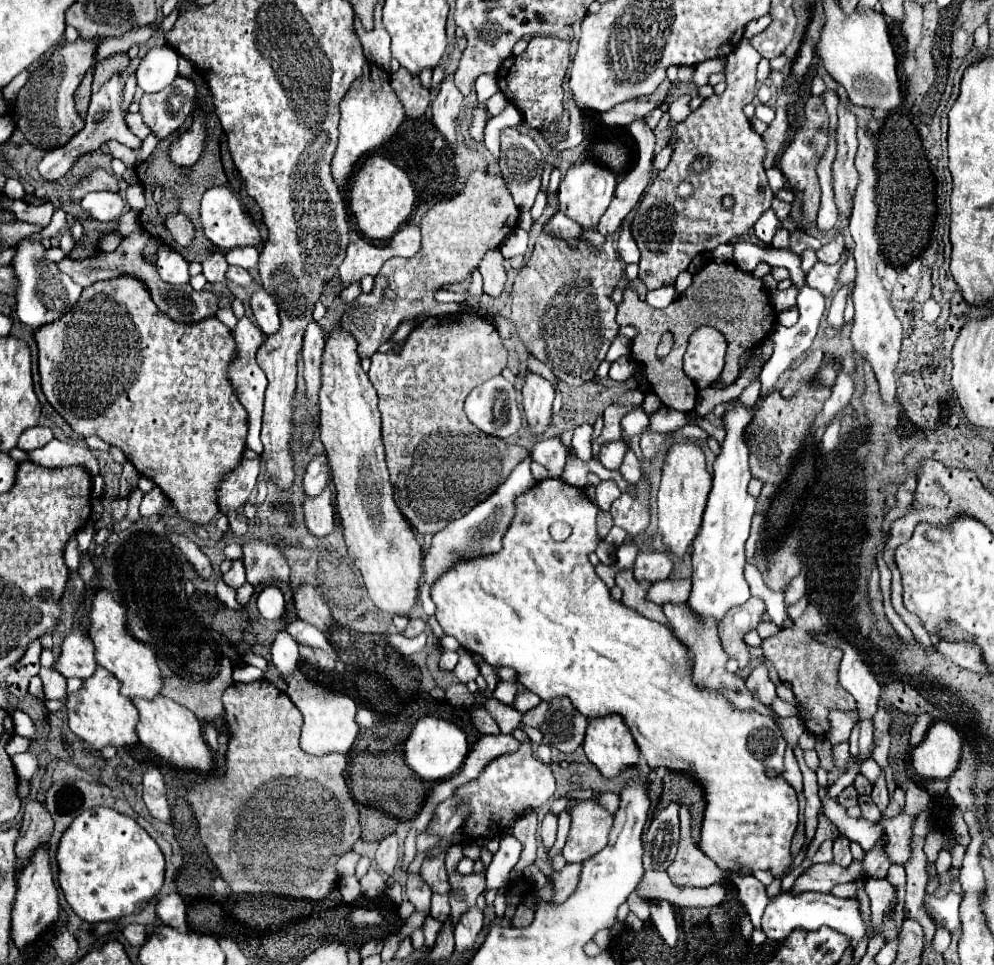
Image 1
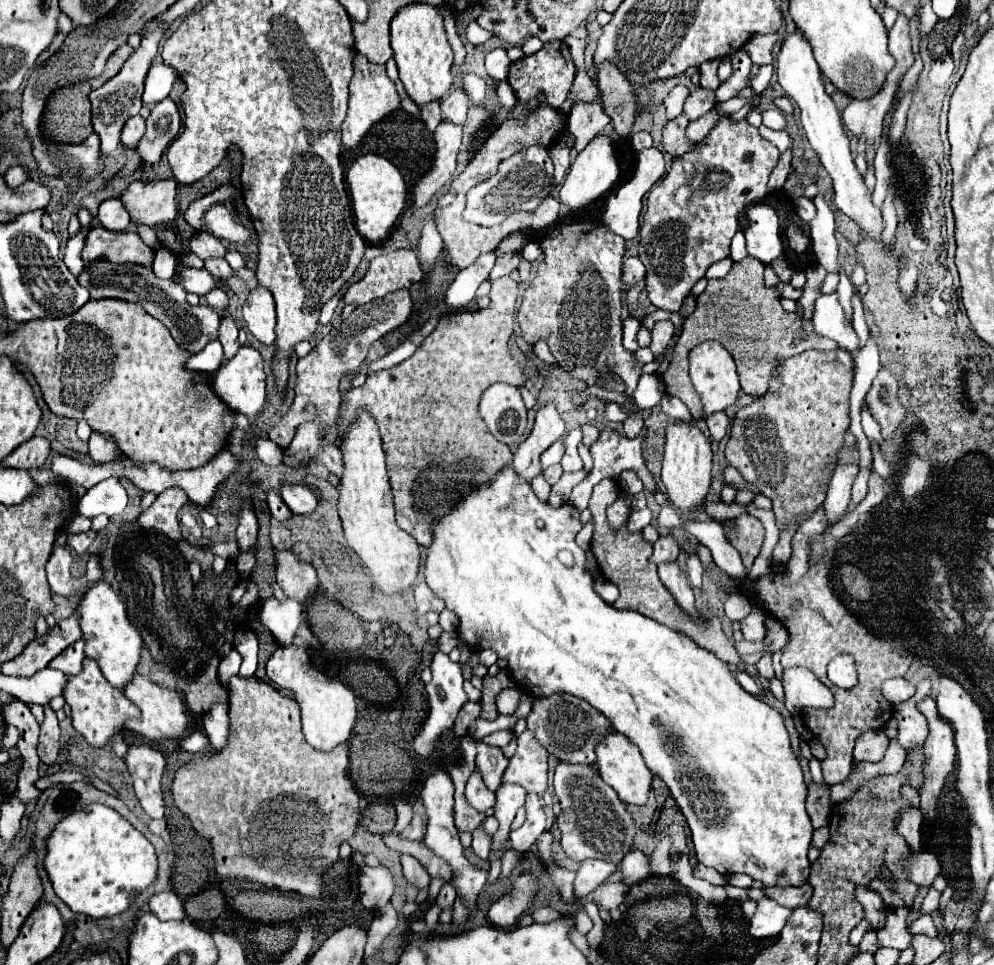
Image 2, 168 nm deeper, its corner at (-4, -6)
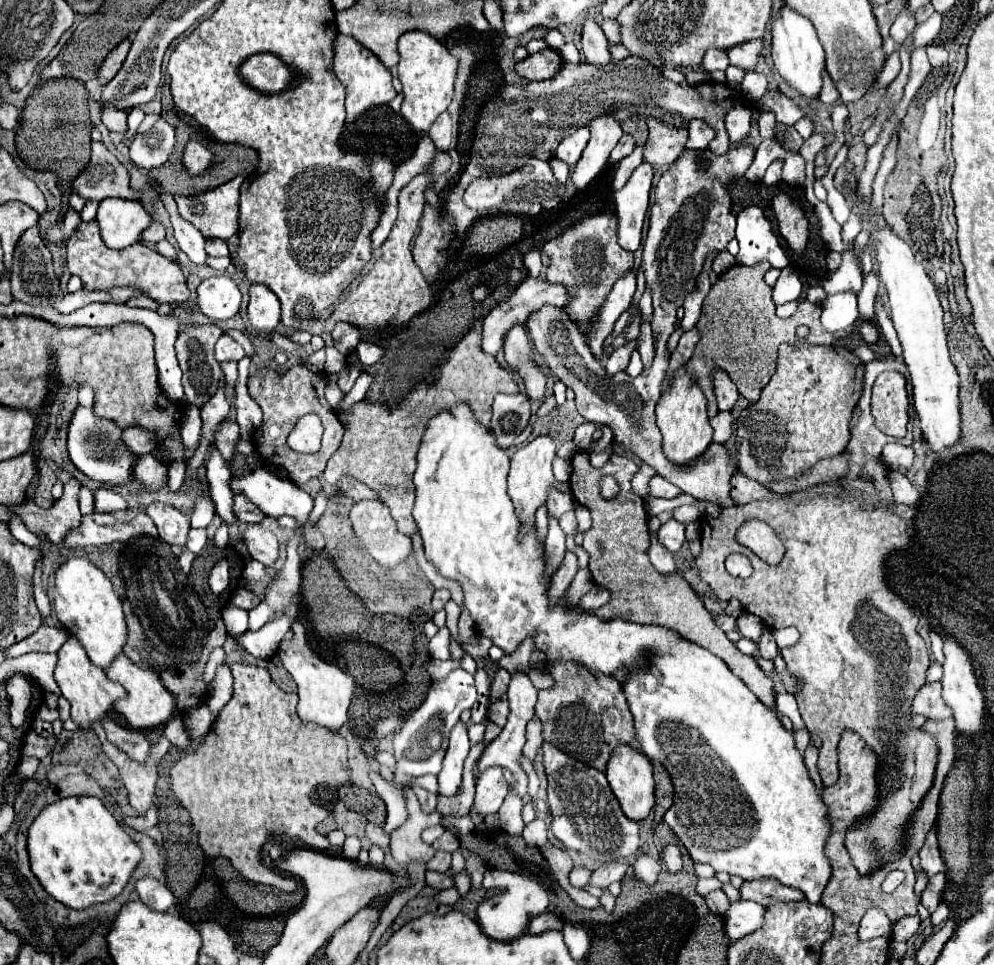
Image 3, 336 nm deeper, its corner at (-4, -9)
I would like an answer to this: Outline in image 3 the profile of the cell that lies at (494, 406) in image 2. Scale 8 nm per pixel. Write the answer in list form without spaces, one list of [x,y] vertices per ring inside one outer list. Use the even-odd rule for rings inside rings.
[[[498,394],[492,404],[492,432],[500,448],[510,448],[530,418],[530,402],[524,394]]]

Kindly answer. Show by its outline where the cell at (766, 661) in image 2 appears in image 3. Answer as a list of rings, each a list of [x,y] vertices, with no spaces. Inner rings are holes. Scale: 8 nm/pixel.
[[[764,632],[764,634],[762,634],[758,646],[760,646],[760,656],[762,656],[762,658],[766,658],[766,660],[774,660],[774,658],[776,658],[778,648],[776,648],[776,642],[772,640],[770,632]]]

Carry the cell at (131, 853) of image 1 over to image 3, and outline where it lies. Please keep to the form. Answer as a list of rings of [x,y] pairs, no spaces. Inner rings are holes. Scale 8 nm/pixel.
[[[70,796],[46,806],[28,830],[28,854],[44,890],[72,910],[114,900],[142,862],[142,848],[94,796]]]

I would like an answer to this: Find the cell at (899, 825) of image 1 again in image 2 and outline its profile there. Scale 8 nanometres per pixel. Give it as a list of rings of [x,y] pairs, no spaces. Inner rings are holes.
[[[922,851],[920,855],[912,853],[912,857],[906,861],[906,869],[910,881],[920,887],[932,887],[934,879],[940,875],[940,863],[930,851]]]

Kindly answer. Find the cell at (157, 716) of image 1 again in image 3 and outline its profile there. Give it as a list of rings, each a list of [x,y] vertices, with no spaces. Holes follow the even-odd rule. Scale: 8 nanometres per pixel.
[[[120,654],[112,666],[106,670],[108,678],[122,684],[128,692],[128,698],[124,700],[118,700],[114,704],[116,712],[120,712],[128,724],[134,728],[134,730],[152,730],[152,728],[160,728],[164,726],[166,722],[170,722],[176,714],[176,700],[174,696],[164,688],[160,676],[154,672],[154,670],[144,670],[136,664],[132,664],[124,654]]]

